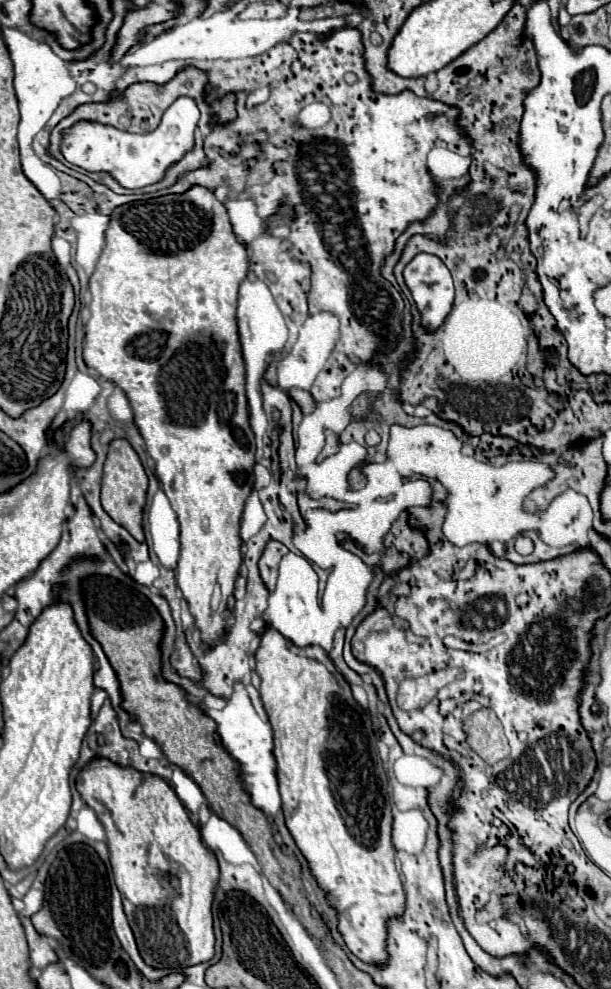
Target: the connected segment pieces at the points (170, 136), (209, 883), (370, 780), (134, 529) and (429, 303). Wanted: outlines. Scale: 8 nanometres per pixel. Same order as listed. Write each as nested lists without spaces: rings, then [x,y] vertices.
[[[178,98],[166,112],[160,126],[148,134],[130,134],[116,130],[112,126],[78,122],[74,128],[64,132],[62,154],[70,164],[76,164],[88,172],[110,172],[124,188],[136,190],[148,184],[158,182],[164,176],[164,170],[180,160],[186,150],[194,144],[194,128],[200,118],[198,106],[192,98]]]
[[[94,758],[76,776],[76,790],[86,806],[96,812],[106,830],[116,886],[122,894],[124,912],[134,930],[142,958],[154,968],[168,968],[172,972],[182,972],[192,964],[210,960],[214,956],[210,908],[218,880],[218,860],[204,844],[198,826],[190,820],[186,806],[170,784],[156,774],[146,774],[132,766],[120,766],[110,758]]]
[[[264,626],[264,632],[260,634],[260,646],[254,652],[254,660],[256,660],[256,674],[260,676],[260,696],[268,714],[268,720],[272,724],[272,732],[274,732],[274,758],[276,758],[276,772],[278,772],[278,786],[280,786],[280,794],[282,794],[282,808],[284,808],[284,818],[286,818],[286,826],[290,830],[290,834],[294,836],[298,848],[302,850],[302,854],[308,858],[312,874],[316,876],[318,884],[328,892],[330,902],[338,908],[340,912],[340,932],[346,940],[346,946],[350,952],[354,952],[358,958],[362,958],[364,962],[374,962],[374,964],[384,964],[386,962],[386,950],[384,950],[384,942],[386,942],[386,920],[392,916],[400,916],[404,910],[404,890],[402,890],[402,882],[400,882],[400,874],[396,870],[396,860],[394,860],[394,846],[390,842],[390,828],[392,828],[392,800],[388,796],[388,778],[384,772],[384,764],[382,758],[378,754],[378,738],[376,738],[376,730],[372,724],[372,718],[368,714],[368,710],[360,708],[354,702],[352,696],[352,688],[346,682],[346,678],[338,672],[338,668],[334,666],[334,662],[330,660],[328,652],[320,646],[296,646],[292,640],[284,638],[278,630],[274,630],[272,626]]]
[[[116,438],[110,442],[108,456],[104,462],[104,478],[102,478],[102,506],[104,510],[122,526],[126,526],[136,540],[144,540],[142,530],[142,510],[146,504],[146,490],[148,490],[148,476],[144,466],[126,438]]]
[[[418,254],[404,268],[404,280],[422,312],[422,324],[438,328],[454,300],[454,284],[448,268],[432,254]]]

